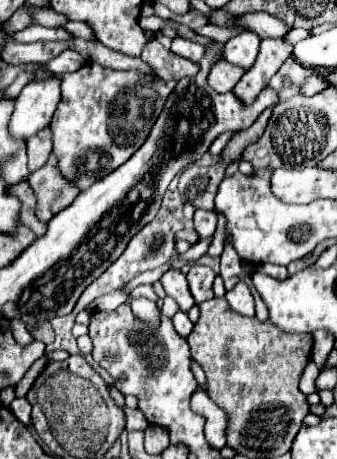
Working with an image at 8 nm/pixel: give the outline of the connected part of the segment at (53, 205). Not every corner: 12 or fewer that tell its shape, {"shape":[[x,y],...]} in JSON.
{"shape":[[54,155],[28,177],[36,217],[50,221],[80,193],[58,173]]}

